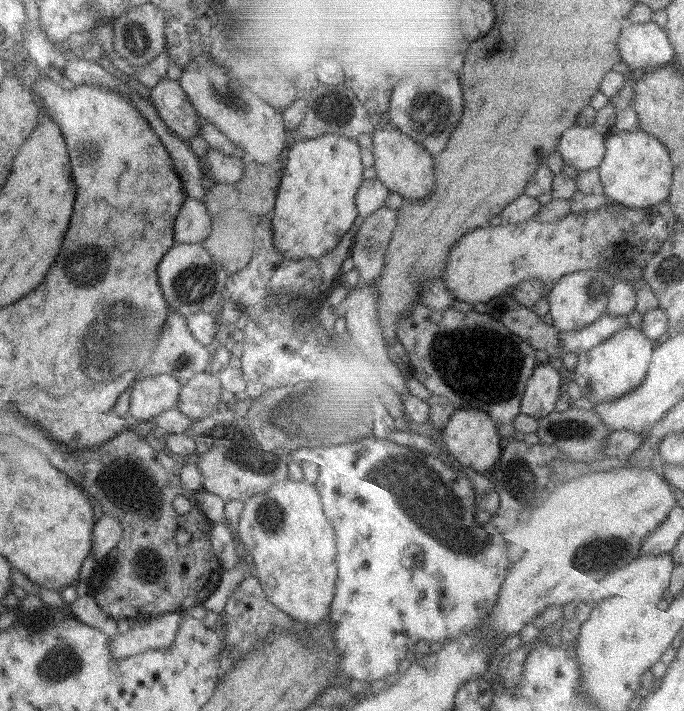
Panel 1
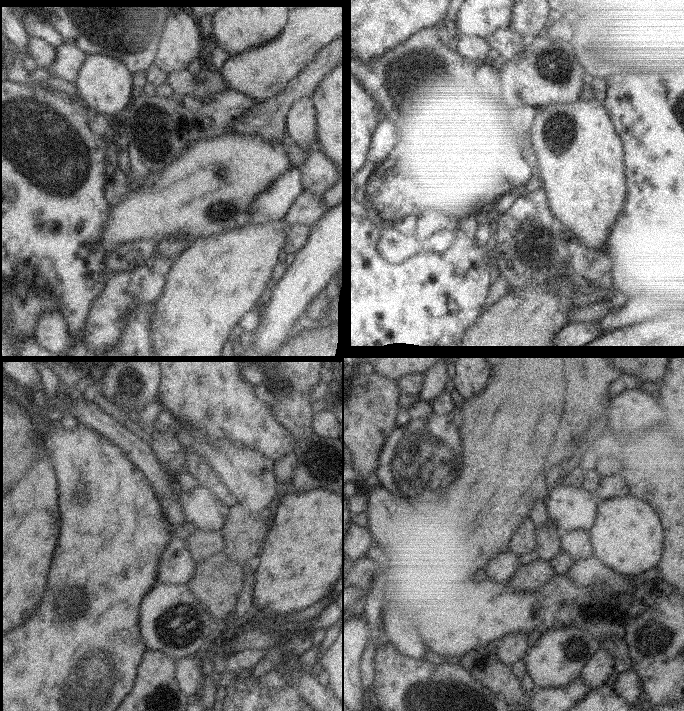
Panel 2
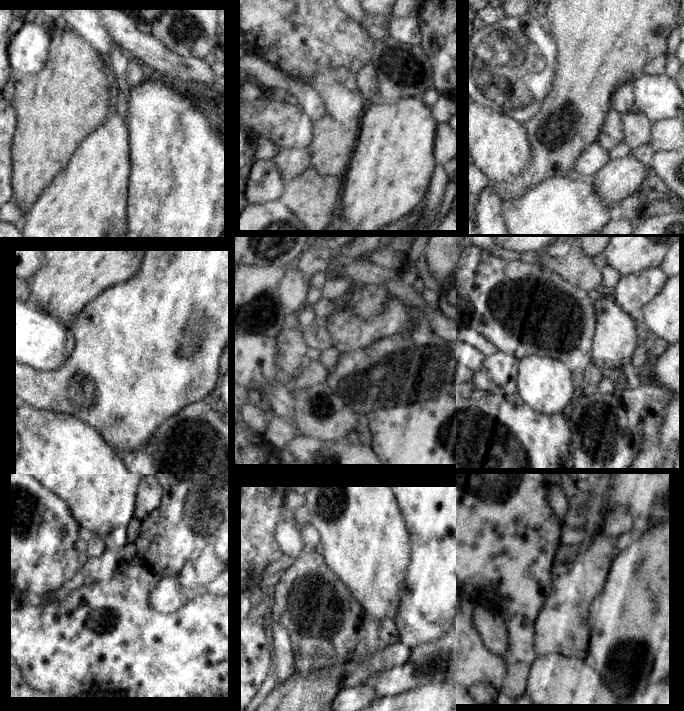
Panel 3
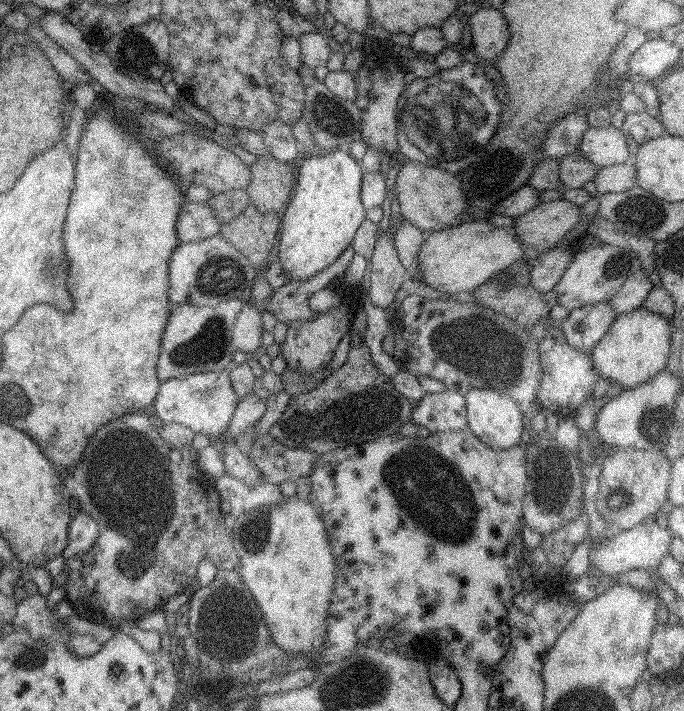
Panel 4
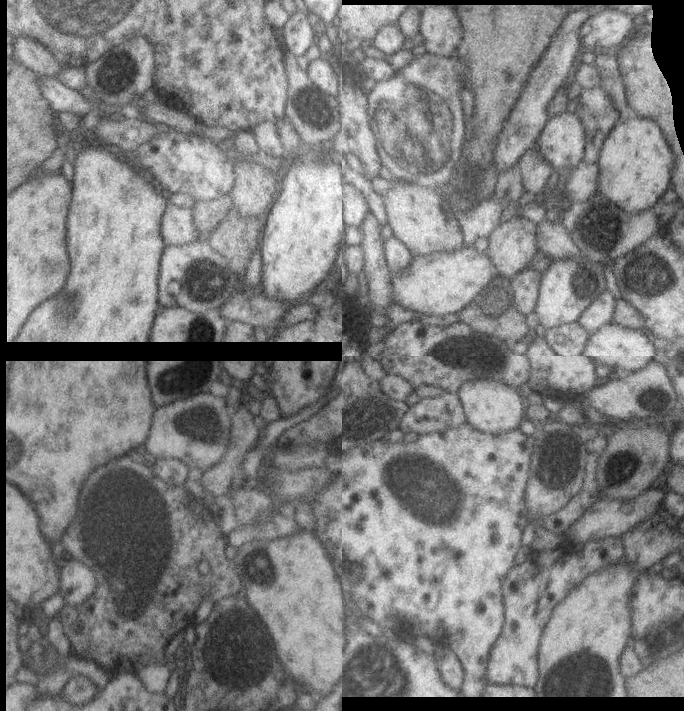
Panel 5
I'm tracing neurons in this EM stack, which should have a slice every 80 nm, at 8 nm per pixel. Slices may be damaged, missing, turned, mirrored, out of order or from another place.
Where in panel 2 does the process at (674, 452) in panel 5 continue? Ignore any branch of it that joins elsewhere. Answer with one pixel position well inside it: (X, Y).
(300, 122)

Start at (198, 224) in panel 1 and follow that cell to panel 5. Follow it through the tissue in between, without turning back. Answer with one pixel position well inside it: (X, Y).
(177, 228)

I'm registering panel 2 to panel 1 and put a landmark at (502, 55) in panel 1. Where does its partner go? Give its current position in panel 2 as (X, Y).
(497, 413)

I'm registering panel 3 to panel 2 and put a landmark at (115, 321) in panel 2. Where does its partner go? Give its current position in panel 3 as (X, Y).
(562, 622)

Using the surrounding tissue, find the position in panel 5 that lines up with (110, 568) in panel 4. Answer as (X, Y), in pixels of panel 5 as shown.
(109, 606)

